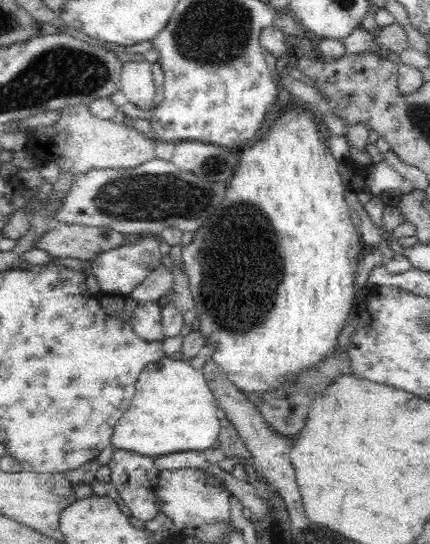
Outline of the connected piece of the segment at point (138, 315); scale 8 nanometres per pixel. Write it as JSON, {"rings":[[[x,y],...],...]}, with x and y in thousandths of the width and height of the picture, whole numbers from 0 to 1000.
{"rings":[[[365,555],[321,559],[300,588],[314,614],[342,629],[377,627],[386,618],[377,608],[374,566]]]}

